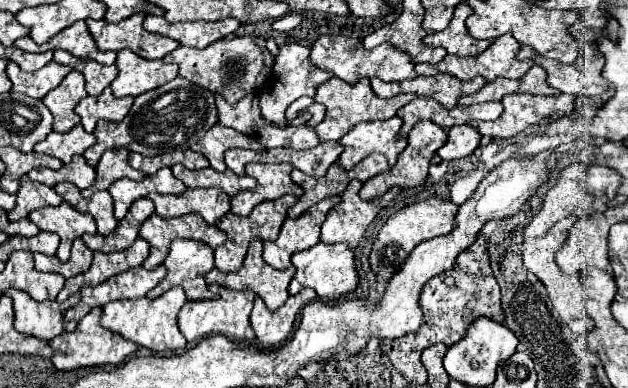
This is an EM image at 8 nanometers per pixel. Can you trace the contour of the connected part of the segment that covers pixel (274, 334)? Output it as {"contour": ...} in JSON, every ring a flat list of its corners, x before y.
{"contour":[[305,288,297,296,291,296,277,312,269,312,265,308,263,300,257,298,255,306,251,310,251,318,249,318,251,328,255,330,257,342,263,348,275,348,275,346,283,344,291,334,291,328,295,324,299,310,305,304,313,302,315,298,317,298,317,294,311,288]]}

